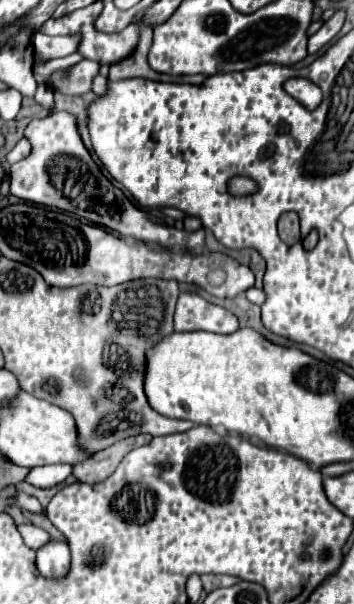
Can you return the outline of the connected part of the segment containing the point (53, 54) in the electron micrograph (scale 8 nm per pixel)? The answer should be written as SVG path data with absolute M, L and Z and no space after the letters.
M40 31L34 33L34 49L38 55L44 55L46 61L64 57L76 51L76 35L72 37L48 37Z

